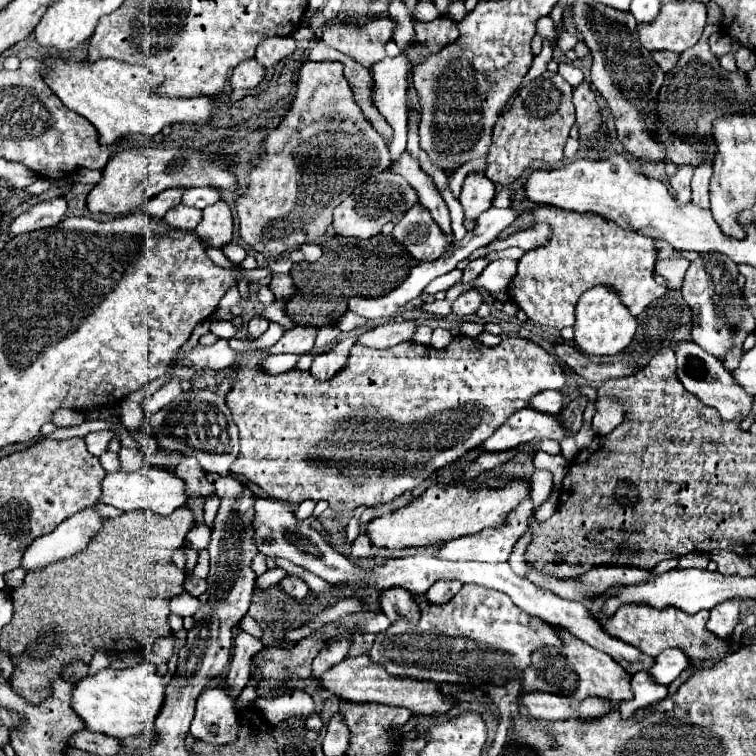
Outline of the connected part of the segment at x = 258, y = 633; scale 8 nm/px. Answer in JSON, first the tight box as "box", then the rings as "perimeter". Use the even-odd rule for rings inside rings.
{"box":[240,616,262,638],"perimeter":[[[244,616],[242,620],[240,620],[240,628],[244,630],[244,632],[248,632],[248,634],[252,634],[254,638],[262,638],[262,628],[258,626],[258,622],[254,620],[254,618],[250,618],[250,616]]]}

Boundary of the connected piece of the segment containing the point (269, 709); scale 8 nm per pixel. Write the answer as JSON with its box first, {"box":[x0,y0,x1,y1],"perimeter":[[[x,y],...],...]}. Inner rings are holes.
{"box":[256,690,316,726],"perimeter":[[[304,690],[286,692],[278,698],[258,698],[256,708],[270,726],[278,726],[290,716],[308,716],[316,712],[314,700]]]}

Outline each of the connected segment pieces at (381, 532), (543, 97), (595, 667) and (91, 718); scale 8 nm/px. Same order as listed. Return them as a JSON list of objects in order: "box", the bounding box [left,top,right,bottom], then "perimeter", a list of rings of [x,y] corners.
[{"box":[368,482,530,550],"perimeter":[[[434,482],[418,500],[408,504],[406,508],[400,508],[396,512],[386,512],[380,518],[374,518],[368,524],[368,534],[374,546],[378,548],[392,548],[392,550],[402,550],[408,546],[434,546],[438,542],[448,542],[452,538],[460,538],[466,534],[476,534],[482,528],[502,528],[504,526],[504,516],[514,510],[526,496],[530,494],[528,486],[520,486],[520,482],[510,482],[508,486],[500,490],[490,490],[490,488],[476,488],[470,490],[464,482],[450,482],[450,484],[438,484]]]},{"box":[486,72,574,184],"perimeter":[[[544,72],[532,84],[522,88],[514,106],[494,124],[492,144],[486,156],[486,178],[498,184],[512,184],[520,180],[526,170],[554,168],[564,158],[564,144],[574,122],[572,86],[560,74]]]},{"box":[522,628,634,704],"perimeter":[[[556,628],[556,632],[560,634],[564,646],[562,648],[544,648],[542,652],[534,652],[532,666],[524,672],[522,692],[544,690],[544,692],[552,692],[552,694],[566,694],[566,688],[562,684],[570,678],[570,680],[574,680],[574,690],[570,692],[570,696],[576,700],[596,696],[596,698],[606,698],[614,704],[620,704],[624,700],[634,698],[634,692],[630,688],[632,676],[622,666],[618,666],[618,662],[614,662],[608,654],[588,646],[586,642],[580,642],[578,638],[574,638],[572,634],[568,634],[562,628]]]},{"box":[72,662,164,738],"perimeter":[[[144,662],[128,670],[102,670],[96,676],[86,676],[74,684],[72,706],[76,714],[86,722],[90,732],[100,732],[112,738],[128,736],[156,736],[156,718],[164,704],[164,684],[156,676],[156,666]]]}]

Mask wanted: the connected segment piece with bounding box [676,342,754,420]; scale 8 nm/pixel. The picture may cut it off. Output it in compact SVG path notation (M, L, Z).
M682 342L676 348L676 360L678 360L676 376L684 384L684 388L690 394L698 396L706 406L716 408L724 420L736 420L736 418L746 420L752 414L754 396L746 394L744 390L740 390L740 386L736 386L736 380L730 376L730 372L724 370L718 358L714 358L694 342Z

